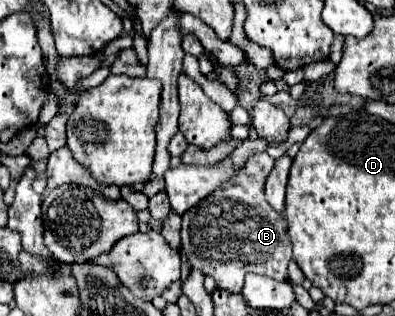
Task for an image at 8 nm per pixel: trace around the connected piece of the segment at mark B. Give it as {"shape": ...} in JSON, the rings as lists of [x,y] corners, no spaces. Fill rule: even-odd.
{"shape":[[[267,153],[251,155],[227,183],[217,187],[183,215],[183,253],[191,267],[211,275],[219,289],[241,293],[243,277],[247,273],[287,281],[287,263],[293,257],[287,221],[265,201],[265,179],[271,169],[273,159]]]}

